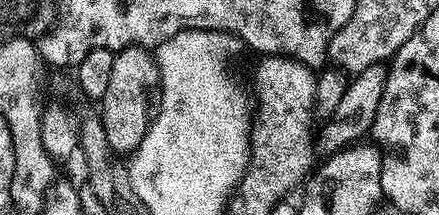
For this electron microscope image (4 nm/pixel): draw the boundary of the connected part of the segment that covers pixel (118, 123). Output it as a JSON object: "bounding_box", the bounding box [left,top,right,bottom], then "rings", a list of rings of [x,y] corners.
{"bounding_box":[99,46,159,155],"rings":[[[129,46],[126,50],[118,50],[113,55],[115,65],[111,67],[111,77],[107,88],[107,96],[99,103],[99,117],[103,124],[103,132],[107,132],[107,144],[111,144],[114,155],[132,155],[139,148],[143,136],[149,130],[151,121],[151,106],[149,110],[149,89],[156,87],[159,82],[156,57],[144,46]]]}

